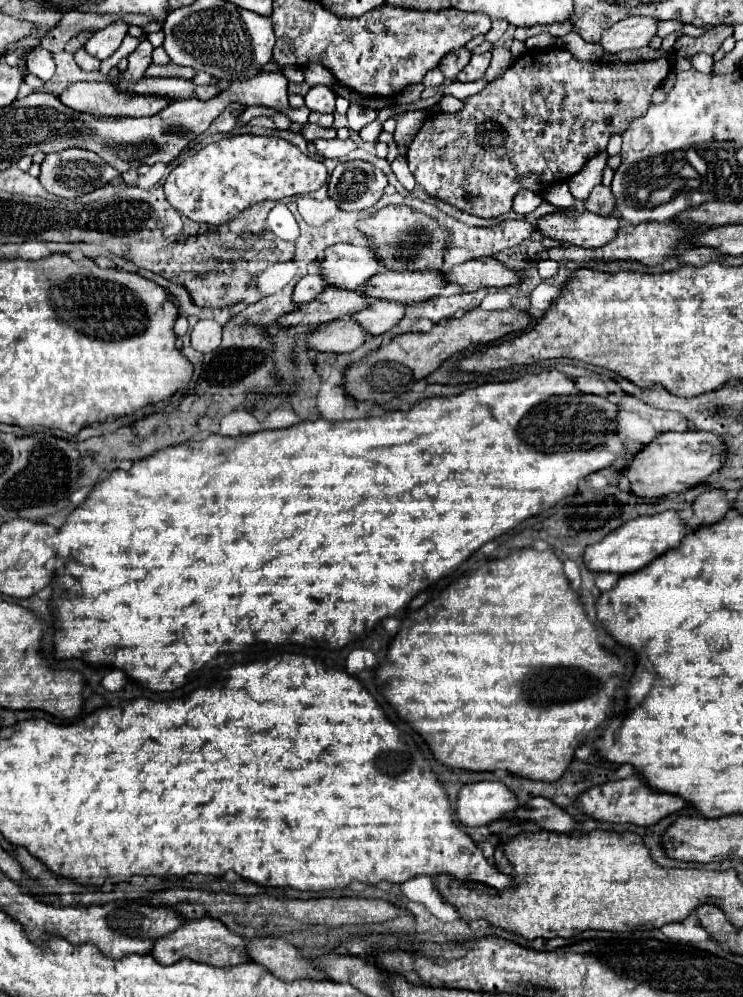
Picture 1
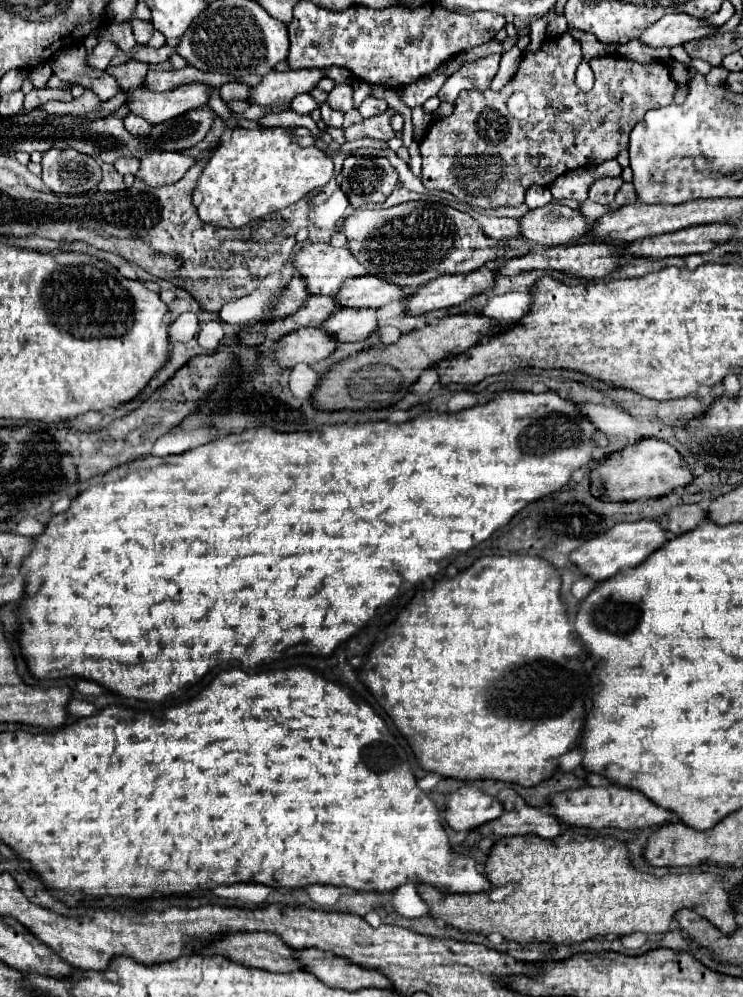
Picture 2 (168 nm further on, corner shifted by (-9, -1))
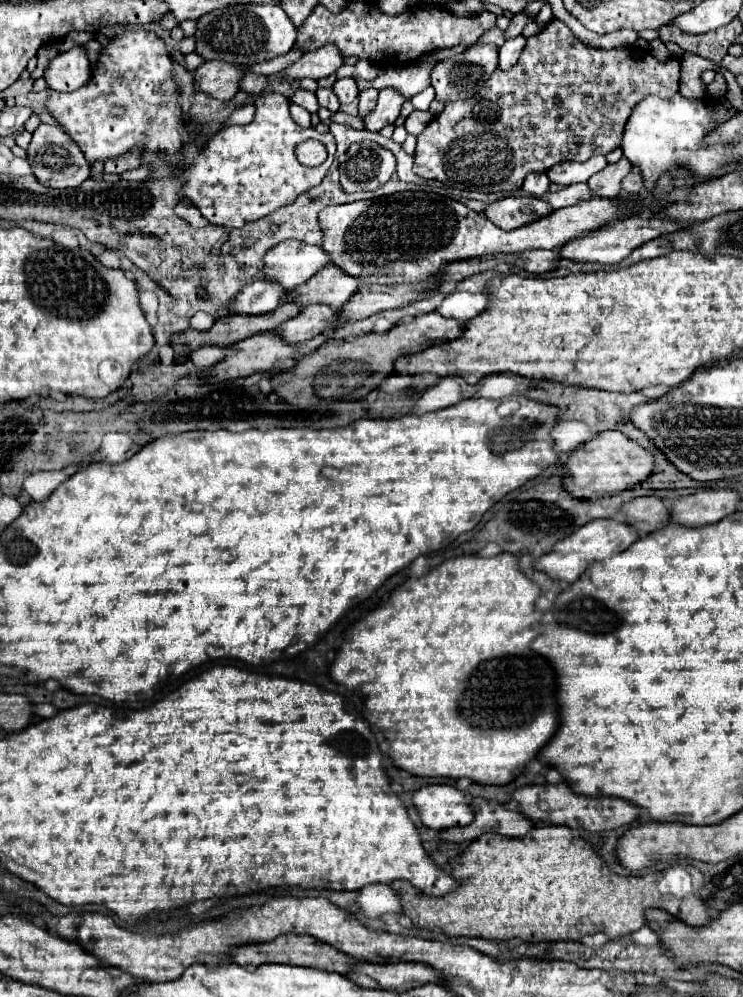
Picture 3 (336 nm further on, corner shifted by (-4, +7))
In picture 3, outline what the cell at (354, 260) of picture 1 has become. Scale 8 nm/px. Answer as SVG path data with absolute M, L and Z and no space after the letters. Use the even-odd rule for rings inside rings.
M291 239L271 247L263 263L263 277L291 291L323 269L329 263L329 255L317 245L305 245L303 241Z

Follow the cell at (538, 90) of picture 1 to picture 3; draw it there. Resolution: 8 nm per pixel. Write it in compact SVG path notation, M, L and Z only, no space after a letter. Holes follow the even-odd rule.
M553 19L541 33L527 39L519 61L511 69L497 69L479 95L447 103L419 133L413 171L423 179L437 179L463 191L513 193L529 173L545 173L561 161L587 161L597 153L607 155L617 149L635 103L647 95L667 99L679 91L679 67L677 57L659 61L639 47L595 49L583 45L565 23Z

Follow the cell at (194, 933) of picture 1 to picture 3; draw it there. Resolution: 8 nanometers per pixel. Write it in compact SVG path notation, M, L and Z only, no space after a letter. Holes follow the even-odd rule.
M281 935L275 941L269 943L257 943L257 945L241 945L233 951L233 961L237 965L243 965L243 969L253 971L255 967L261 967L265 963L279 963L279 965L297 965L297 967L315 967L321 971L329 971L329 973L339 973L339 975L349 975L353 965L357 965L357 961L345 953L341 953L339 949L335 949L333 945L327 945L323 941L317 941L315 937L309 935Z

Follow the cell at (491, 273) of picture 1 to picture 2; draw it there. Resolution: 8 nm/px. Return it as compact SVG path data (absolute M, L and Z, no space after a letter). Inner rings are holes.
M486 265L462 275L442 275L422 285L412 297L404 301L410 315L428 313L434 309L448 309L468 301L474 295L492 291L496 285L496 271Z

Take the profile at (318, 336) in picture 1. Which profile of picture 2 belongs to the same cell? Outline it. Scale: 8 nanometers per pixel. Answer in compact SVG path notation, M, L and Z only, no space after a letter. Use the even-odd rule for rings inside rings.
M298 329L282 337L276 347L276 361L280 367L294 367L298 363L314 365L330 357L338 349L338 341L324 329Z

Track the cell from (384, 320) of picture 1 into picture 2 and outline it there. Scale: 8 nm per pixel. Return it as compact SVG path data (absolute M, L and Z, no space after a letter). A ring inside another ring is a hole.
M338 309L324 325L324 331L334 333L338 341L364 341L378 329L376 309Z

